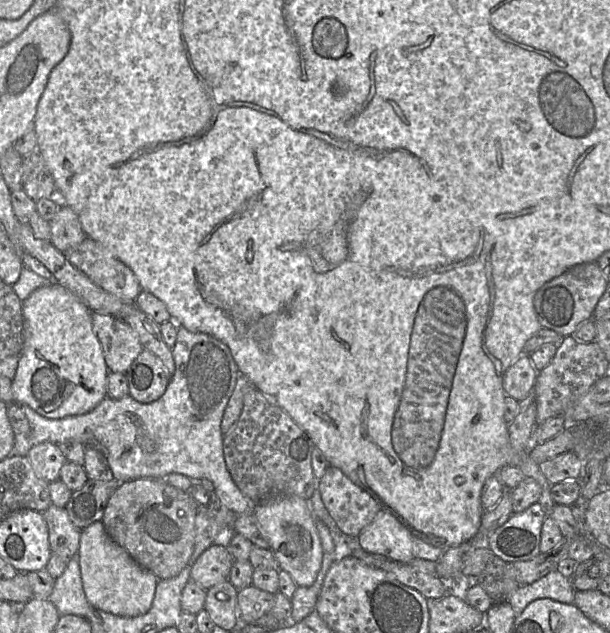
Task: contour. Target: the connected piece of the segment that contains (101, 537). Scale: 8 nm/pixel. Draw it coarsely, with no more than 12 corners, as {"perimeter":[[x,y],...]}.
{"perimeter":[[81,531],[83,590],[120,617],[149,611],[159,579],[110,538]]}

